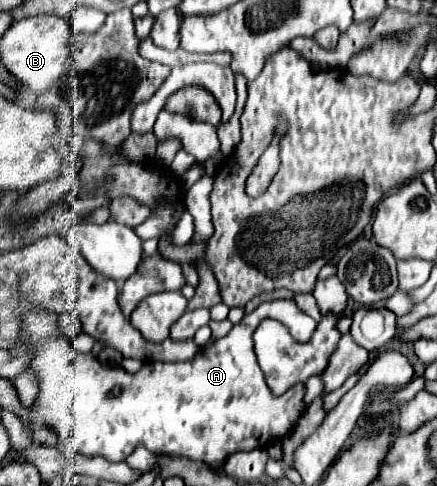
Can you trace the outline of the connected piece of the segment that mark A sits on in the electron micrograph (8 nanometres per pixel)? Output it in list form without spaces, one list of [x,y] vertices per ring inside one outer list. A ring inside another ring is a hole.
[[[292,298],[272,300],[260,304],[252,314],[246,314],[242,322],[236,324],[224,338],[216,340],[212,348],[208,348],[200,356],[194,356],[190,362],[146,362],[136,374],[130,374],[124,368],[110,368],[98,364],[92,352],[76,352],[70,346],[72,342],[58,328],[58,316],[54,312],[42,308],[26,310],[22,314],[20,346],[26,346],[34,354],[28,370],[36,374],[40,388],[30,408],[30,420],[32,424],[52,430],[62,440],[62,444],[68,446],[70,440],[72,450],[80,454],[104,454],[112,462],[126,460],[142,444],[158,456],[182,456],[190,460],[202,460],[210,466],[222,464],[224,458],[232,452],[262,448],[274,440],[284,438],[304,412],[304,384],[296,384],[282,396],[274,396],[264,382],[262,370],[254,354],[254,338],[250,334],[250,320],[264,318],[284,322],[284,326],[292,328],[294,340],[308,342],[316,330],[316,322],[308,314],[304,314]],[[114,386],[120,386],[122,394],[118,398],[108,398],[108,392]],[[68,410],[74,418],[70,438],[66,438],[66,418],[60,416],[68,416]]]

